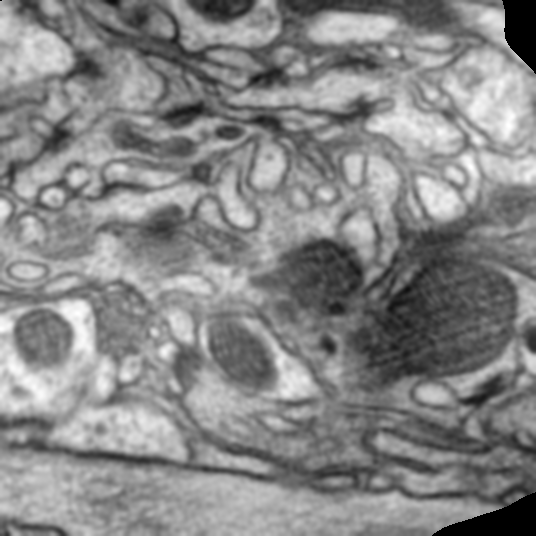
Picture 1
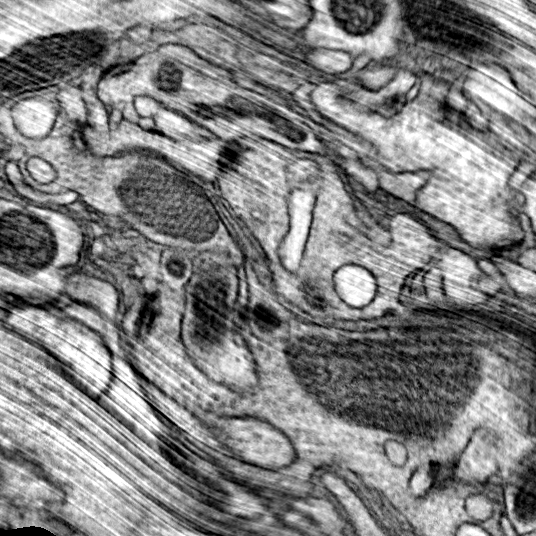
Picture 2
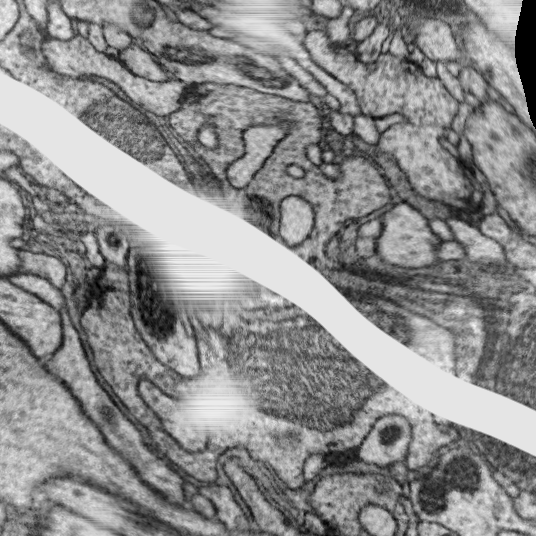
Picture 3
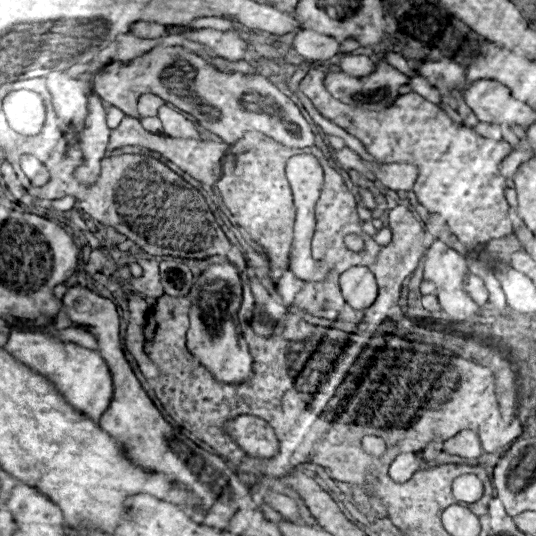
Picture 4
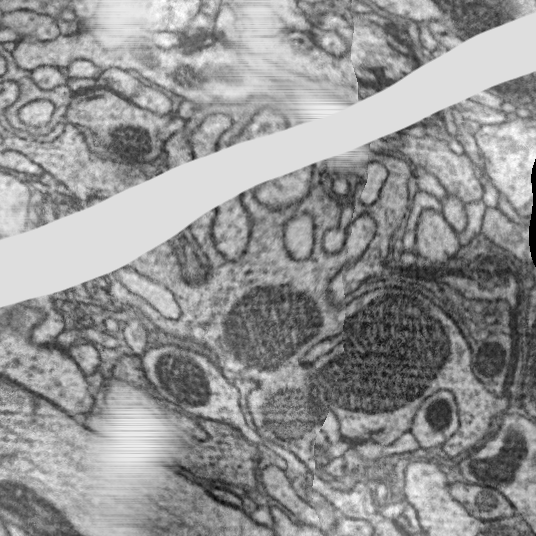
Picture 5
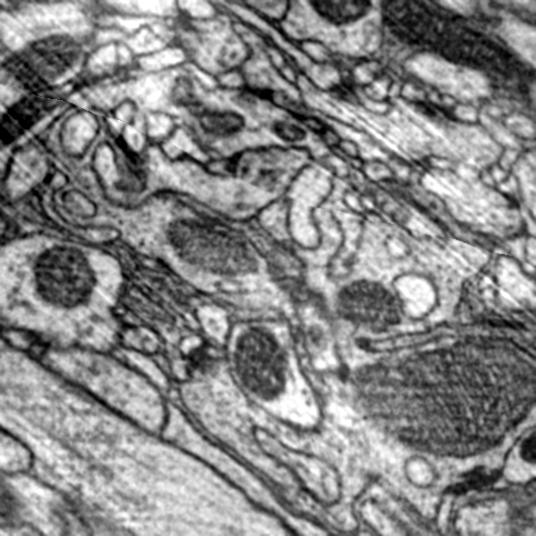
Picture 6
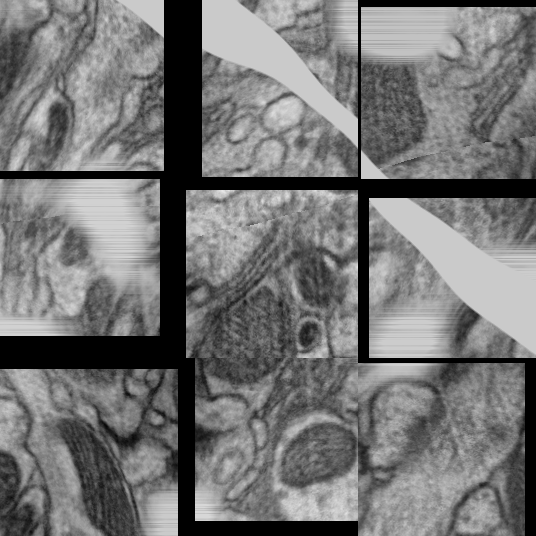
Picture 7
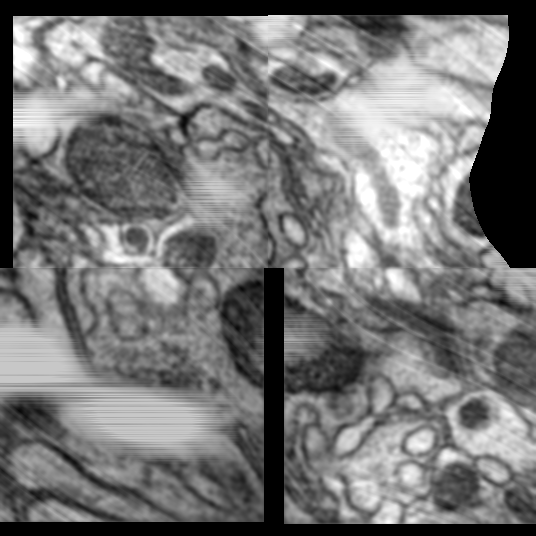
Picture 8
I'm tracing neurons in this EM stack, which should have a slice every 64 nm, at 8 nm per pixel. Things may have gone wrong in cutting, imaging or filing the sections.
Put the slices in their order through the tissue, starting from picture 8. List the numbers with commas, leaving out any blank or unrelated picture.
8, 7, 4, 2, 3, 6, 1, 5

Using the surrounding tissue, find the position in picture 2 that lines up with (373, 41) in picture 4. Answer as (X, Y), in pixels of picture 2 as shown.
(388, 48)

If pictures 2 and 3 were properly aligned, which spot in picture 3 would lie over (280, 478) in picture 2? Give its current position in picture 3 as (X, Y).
(193, 460)

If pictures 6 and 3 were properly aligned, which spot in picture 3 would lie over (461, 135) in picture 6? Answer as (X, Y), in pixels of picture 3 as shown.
(424, 91)

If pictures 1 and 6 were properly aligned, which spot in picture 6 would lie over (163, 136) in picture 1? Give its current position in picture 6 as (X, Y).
(220, 107)

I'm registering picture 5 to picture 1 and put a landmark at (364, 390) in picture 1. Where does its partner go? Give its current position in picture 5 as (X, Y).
(274, 425)

